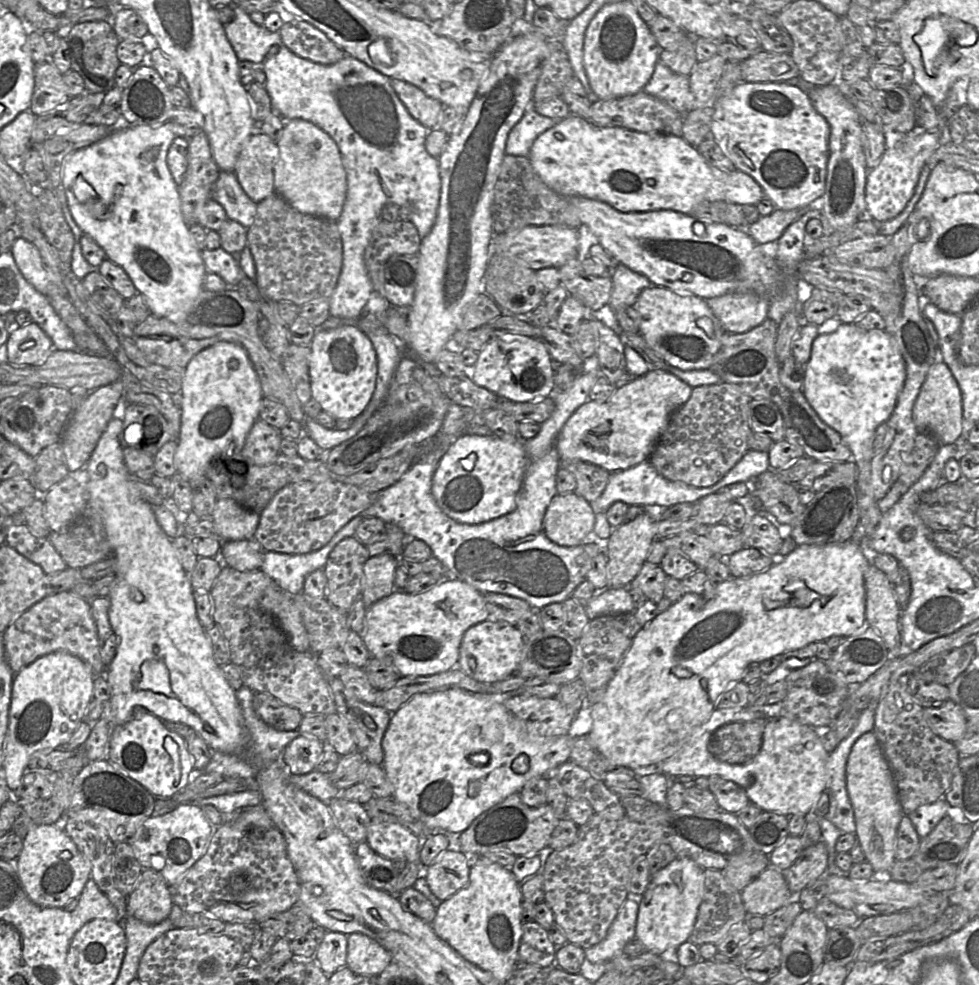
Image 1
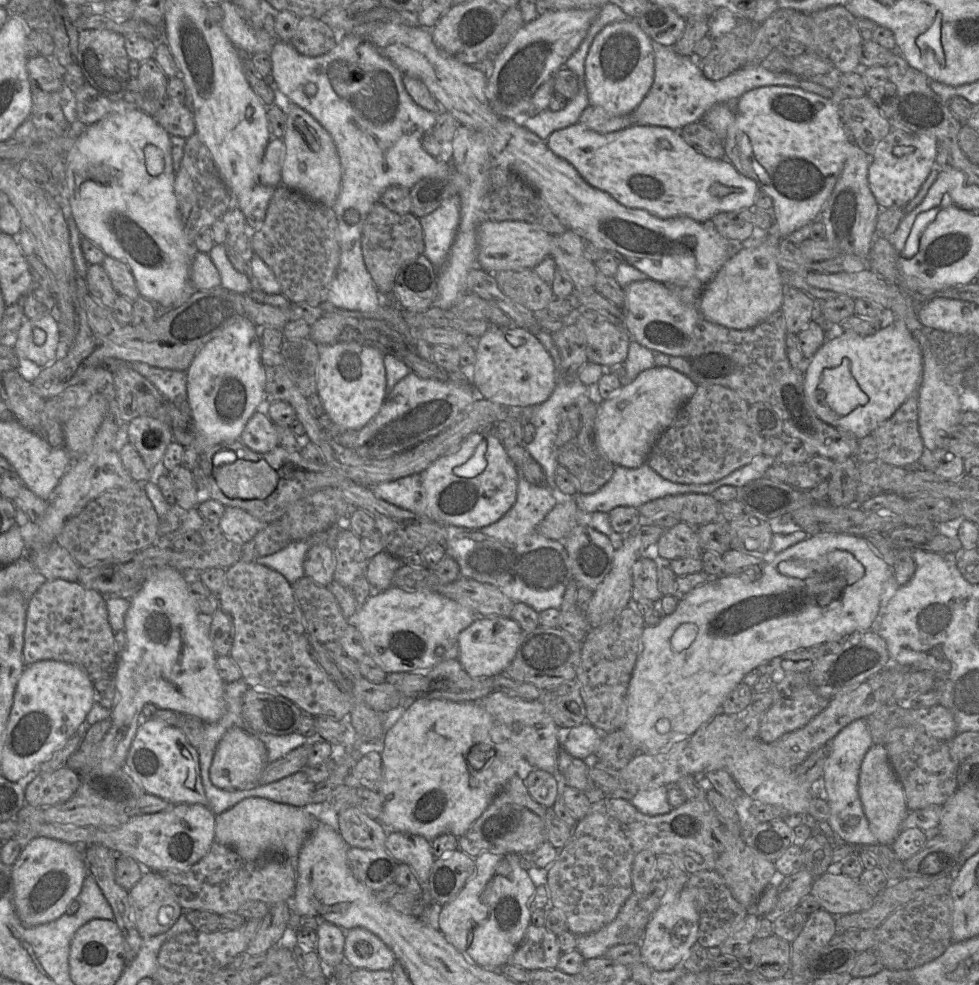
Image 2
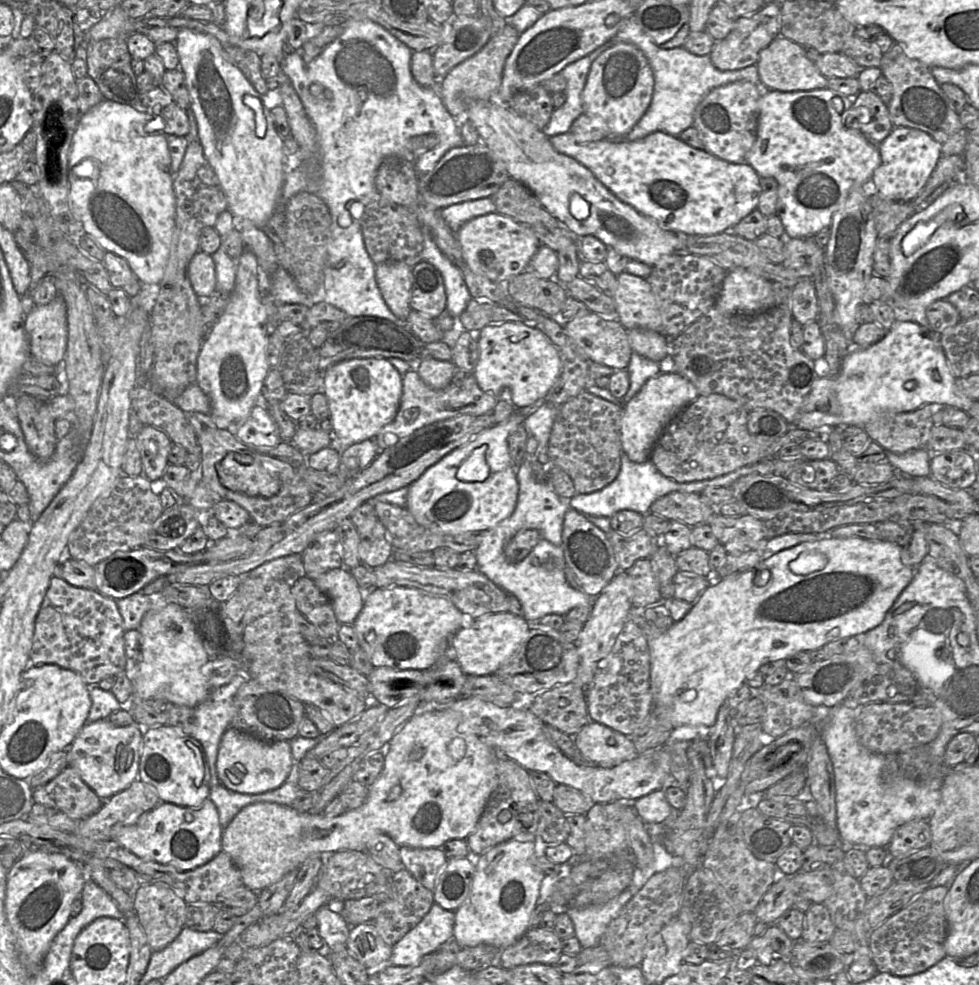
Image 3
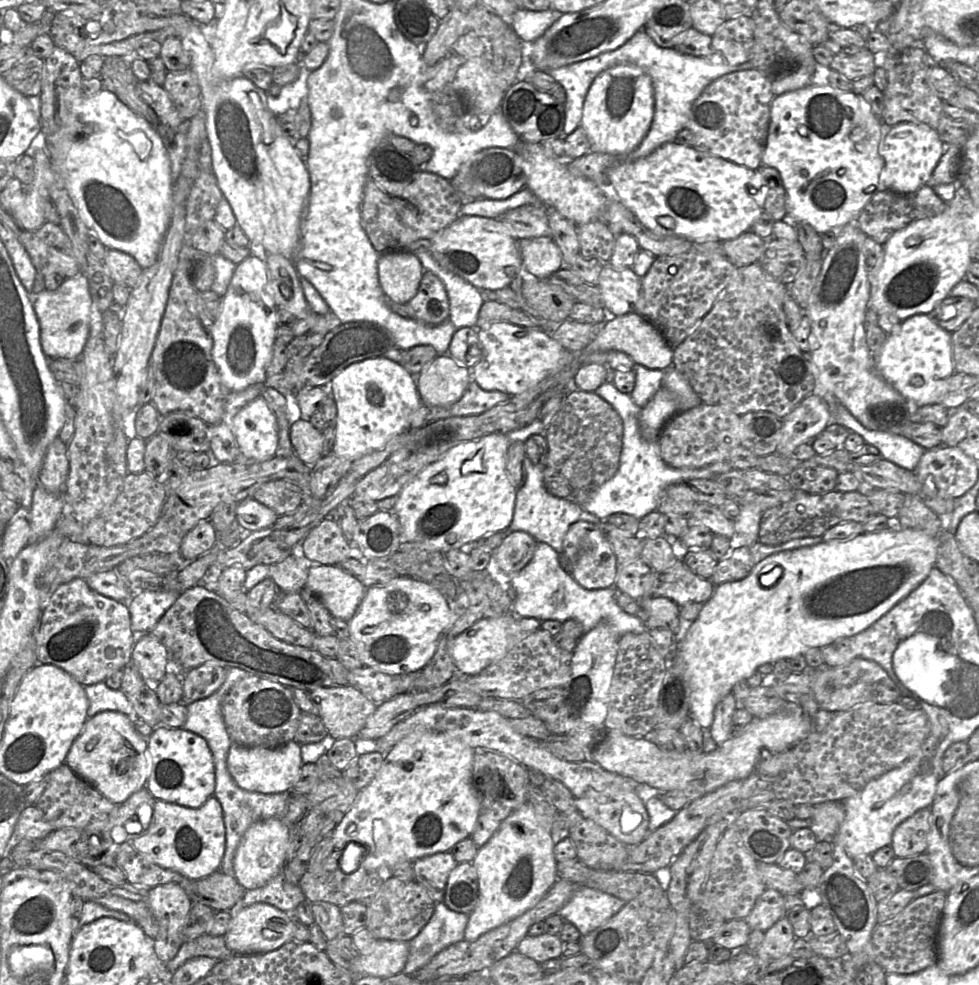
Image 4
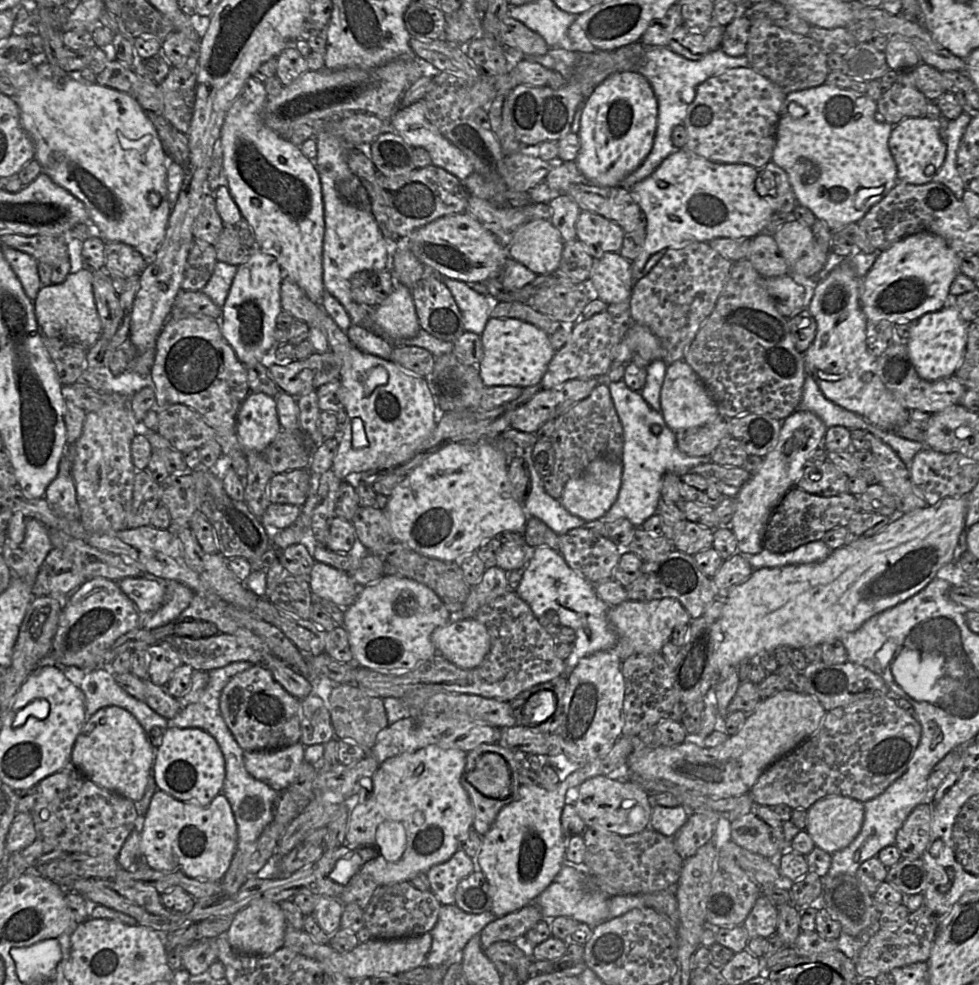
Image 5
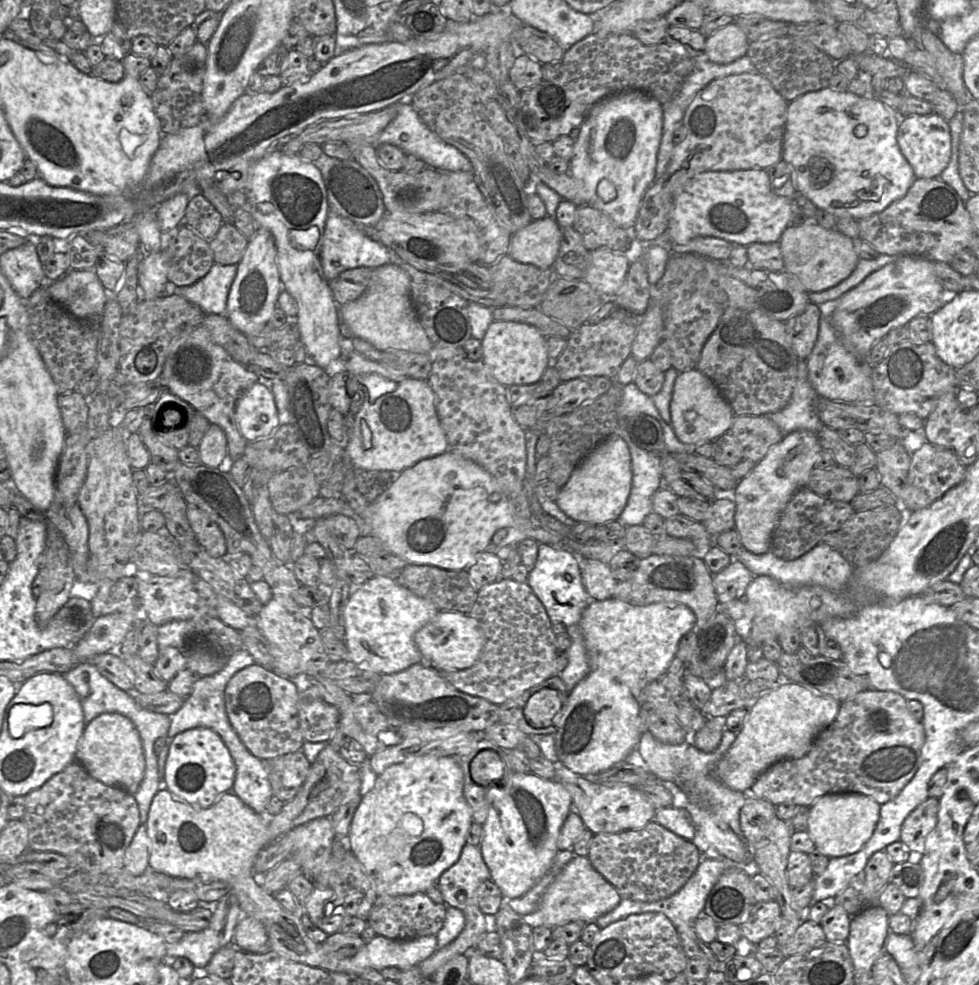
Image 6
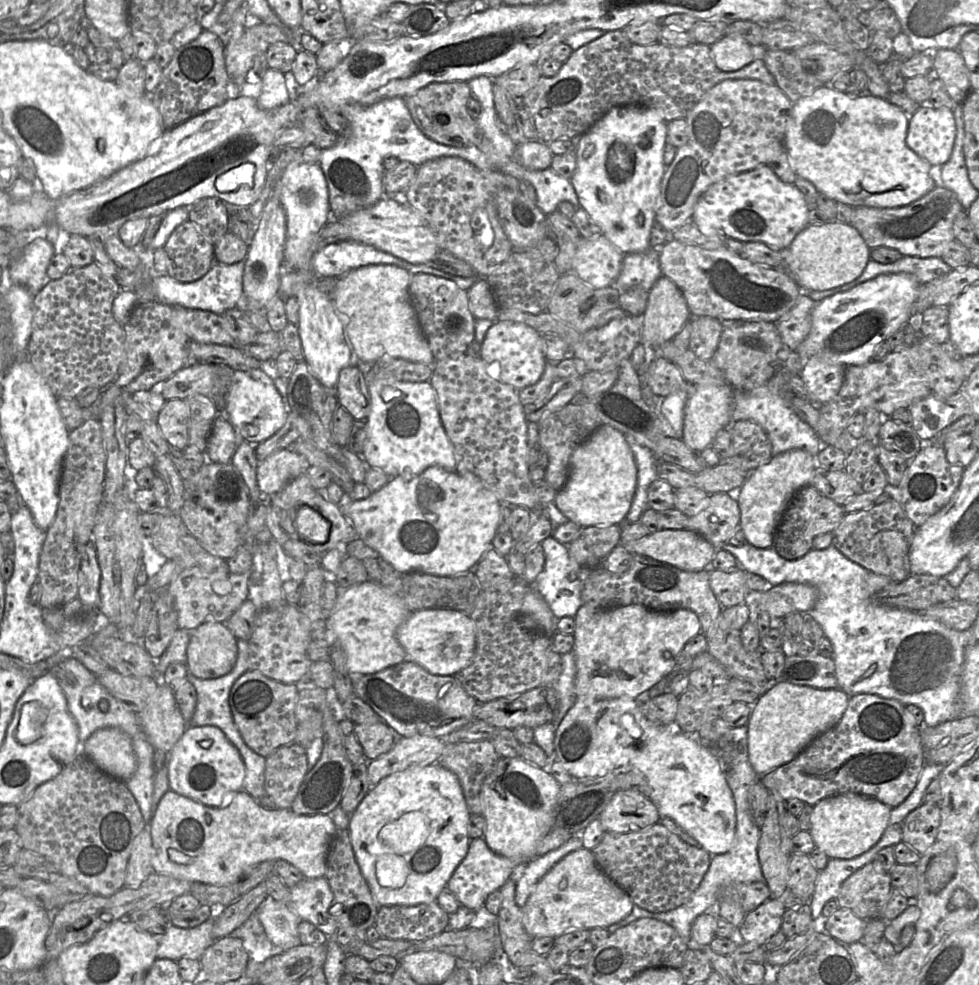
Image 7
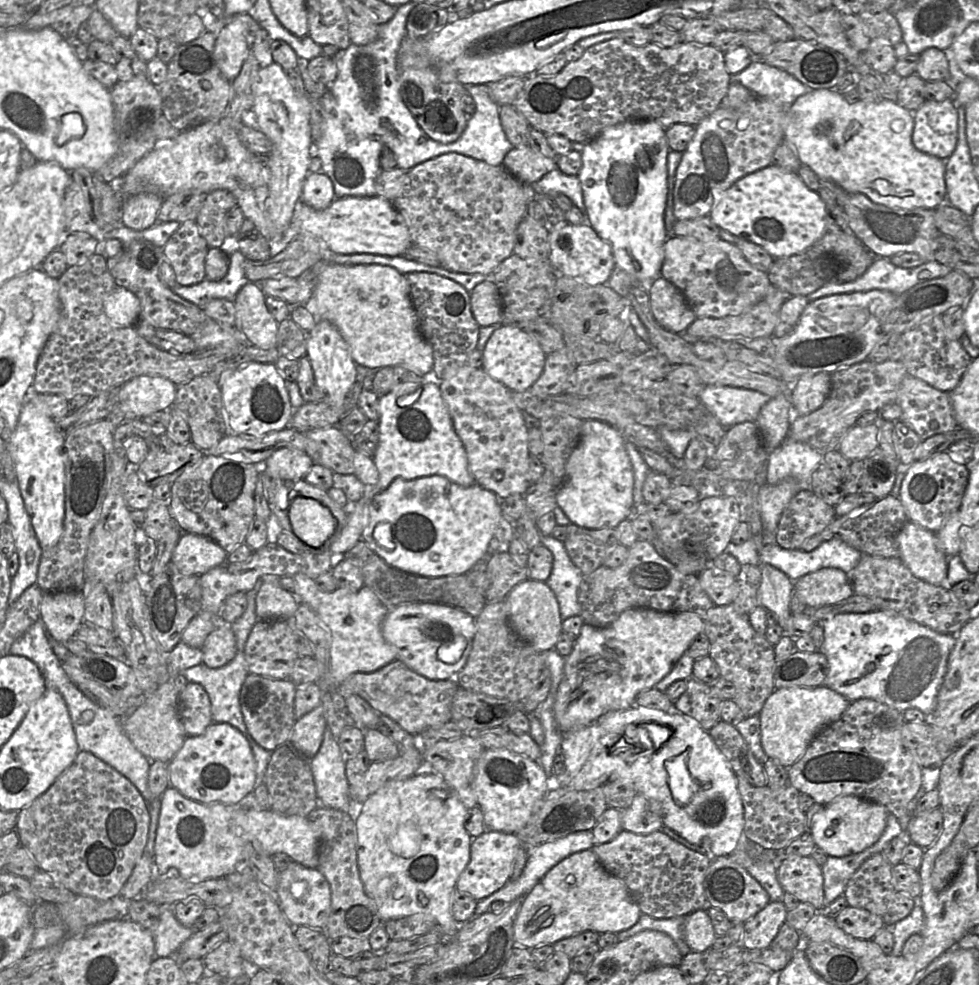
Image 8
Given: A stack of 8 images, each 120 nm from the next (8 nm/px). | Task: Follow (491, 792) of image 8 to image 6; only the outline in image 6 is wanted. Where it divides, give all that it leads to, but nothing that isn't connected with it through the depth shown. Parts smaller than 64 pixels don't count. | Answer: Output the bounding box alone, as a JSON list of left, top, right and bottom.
[479,772,572,899]

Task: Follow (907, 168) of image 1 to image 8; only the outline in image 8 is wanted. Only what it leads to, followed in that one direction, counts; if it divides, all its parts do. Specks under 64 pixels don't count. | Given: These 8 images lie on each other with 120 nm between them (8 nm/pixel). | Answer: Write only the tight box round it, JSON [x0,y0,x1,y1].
[912,99,958,160]

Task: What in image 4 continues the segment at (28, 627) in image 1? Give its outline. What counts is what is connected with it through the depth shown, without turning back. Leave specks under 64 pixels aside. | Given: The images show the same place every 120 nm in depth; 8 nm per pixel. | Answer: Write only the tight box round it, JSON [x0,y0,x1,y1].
[33,579,138,686]

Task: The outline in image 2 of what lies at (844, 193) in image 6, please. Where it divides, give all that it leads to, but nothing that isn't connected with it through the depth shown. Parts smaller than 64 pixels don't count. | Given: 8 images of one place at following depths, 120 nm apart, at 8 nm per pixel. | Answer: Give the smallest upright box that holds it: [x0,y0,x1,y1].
[723,85,854,238]

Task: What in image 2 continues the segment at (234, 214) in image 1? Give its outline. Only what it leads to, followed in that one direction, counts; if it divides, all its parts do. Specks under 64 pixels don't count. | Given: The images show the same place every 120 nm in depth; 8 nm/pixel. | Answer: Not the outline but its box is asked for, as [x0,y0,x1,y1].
[233,183,275,231]

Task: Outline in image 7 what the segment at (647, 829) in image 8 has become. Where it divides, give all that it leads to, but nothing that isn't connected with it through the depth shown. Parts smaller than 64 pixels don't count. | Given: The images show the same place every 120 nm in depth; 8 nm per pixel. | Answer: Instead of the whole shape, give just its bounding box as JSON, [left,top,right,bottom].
[598,790,661,833]

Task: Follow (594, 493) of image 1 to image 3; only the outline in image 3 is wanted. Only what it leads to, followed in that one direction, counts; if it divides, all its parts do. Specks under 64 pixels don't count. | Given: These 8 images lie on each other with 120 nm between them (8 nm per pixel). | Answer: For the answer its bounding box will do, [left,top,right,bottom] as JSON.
[548,390,622,494]

